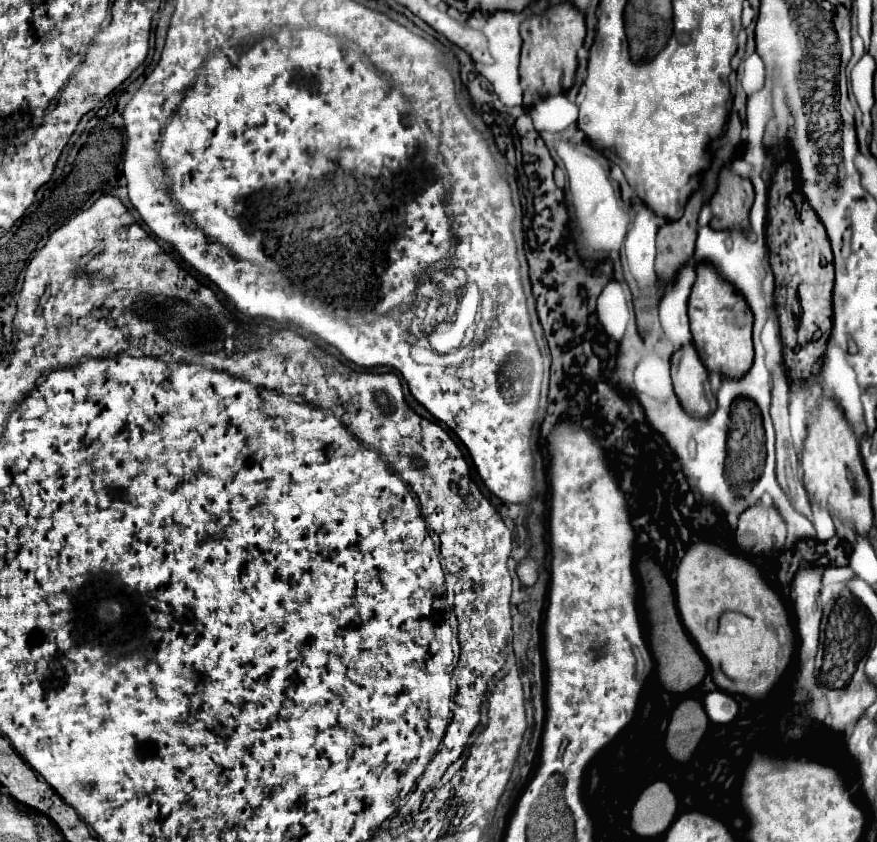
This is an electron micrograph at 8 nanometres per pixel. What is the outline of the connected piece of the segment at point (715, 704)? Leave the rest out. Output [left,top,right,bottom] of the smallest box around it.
[703,691,739,725]

